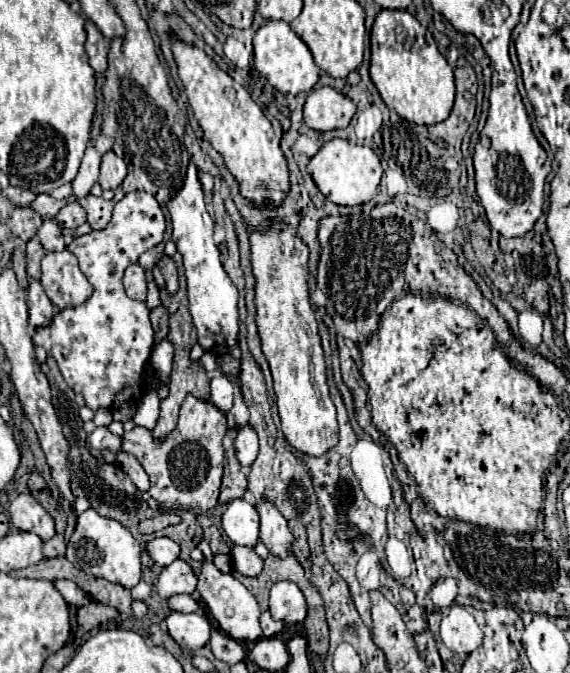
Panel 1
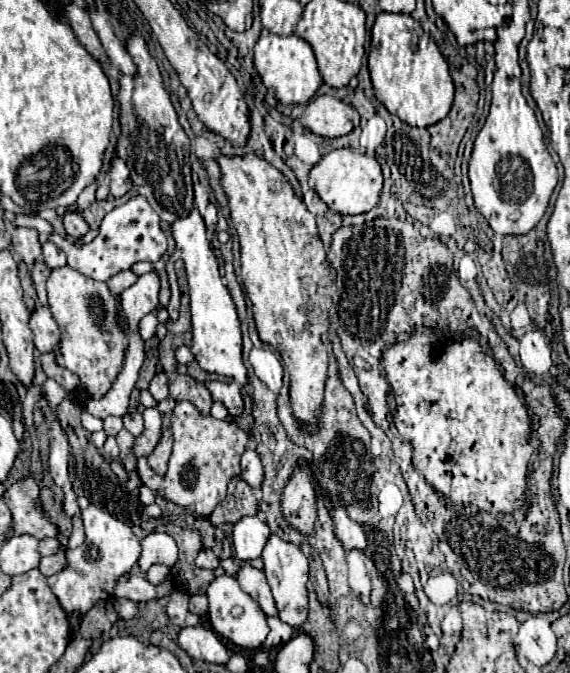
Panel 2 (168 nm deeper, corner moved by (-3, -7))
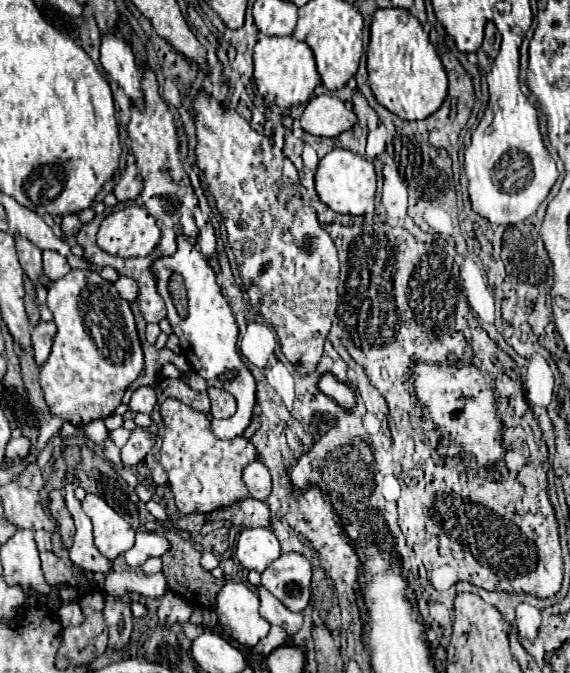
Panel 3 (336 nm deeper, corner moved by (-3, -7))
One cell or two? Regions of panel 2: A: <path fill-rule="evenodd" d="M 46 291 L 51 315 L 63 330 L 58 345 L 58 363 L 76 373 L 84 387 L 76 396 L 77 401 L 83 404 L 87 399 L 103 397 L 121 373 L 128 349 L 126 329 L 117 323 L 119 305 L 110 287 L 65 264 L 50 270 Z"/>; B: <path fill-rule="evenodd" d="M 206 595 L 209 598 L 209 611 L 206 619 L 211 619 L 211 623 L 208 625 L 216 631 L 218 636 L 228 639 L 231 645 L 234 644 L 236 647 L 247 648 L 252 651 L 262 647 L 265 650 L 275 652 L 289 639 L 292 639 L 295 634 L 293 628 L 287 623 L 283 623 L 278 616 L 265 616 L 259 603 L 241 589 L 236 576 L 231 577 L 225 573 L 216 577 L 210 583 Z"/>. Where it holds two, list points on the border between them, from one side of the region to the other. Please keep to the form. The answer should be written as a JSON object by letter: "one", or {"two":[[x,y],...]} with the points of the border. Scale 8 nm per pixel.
{"A":"one","B":{"two":[[266,616],[266,625],[269,630],[261,646]]}}

